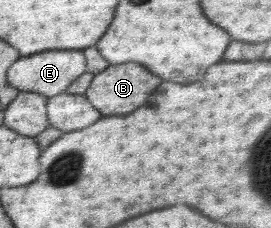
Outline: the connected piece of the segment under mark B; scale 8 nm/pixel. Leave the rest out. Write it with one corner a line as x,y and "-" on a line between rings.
138,63
109,65
104,71
93,74
92,81
84,96
103,116
124,115
132,109
144,105
144,101
154,93
154,89
162,83
158,75
146,73
146,69

